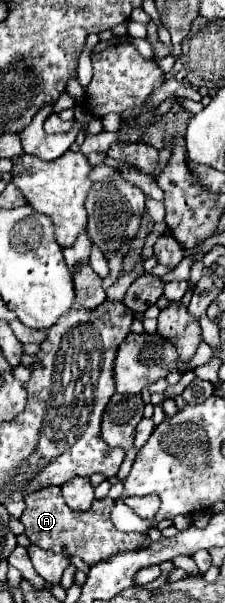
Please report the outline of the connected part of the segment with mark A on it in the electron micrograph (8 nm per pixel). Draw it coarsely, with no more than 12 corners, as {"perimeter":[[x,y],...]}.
{"perimeter":[[59,486],[25,496],[25,534],[39,548],[93,566],[137,550],[141,532],[109,520],[111,498],[87,512],[65,504]]}

